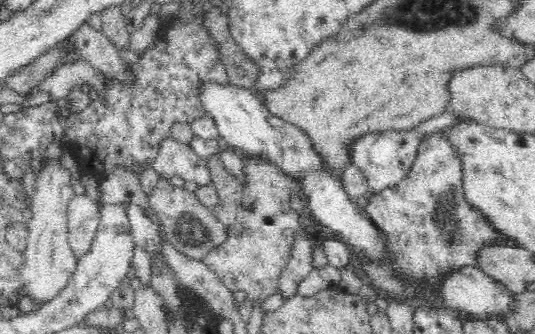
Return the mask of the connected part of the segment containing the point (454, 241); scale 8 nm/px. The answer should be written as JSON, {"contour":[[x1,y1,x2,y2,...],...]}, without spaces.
{"contour":[[436,133,425,136,420,143,412,168,404,178,385,190,371,192,365,209,370,218,387,234,387,246,394,251,395,264,391,268,357,259,354,266,364,280,385,291,388,298,406,298,414,303,439,303,420,289,404,288,394,274,401,271,411,278,423,281,433,275,444,274,466,265,476,267,474,254,482,243,505,243,492,228,484,222,480,212,464,202,460,182,460,161,453,156,448,141,441,140]]}

